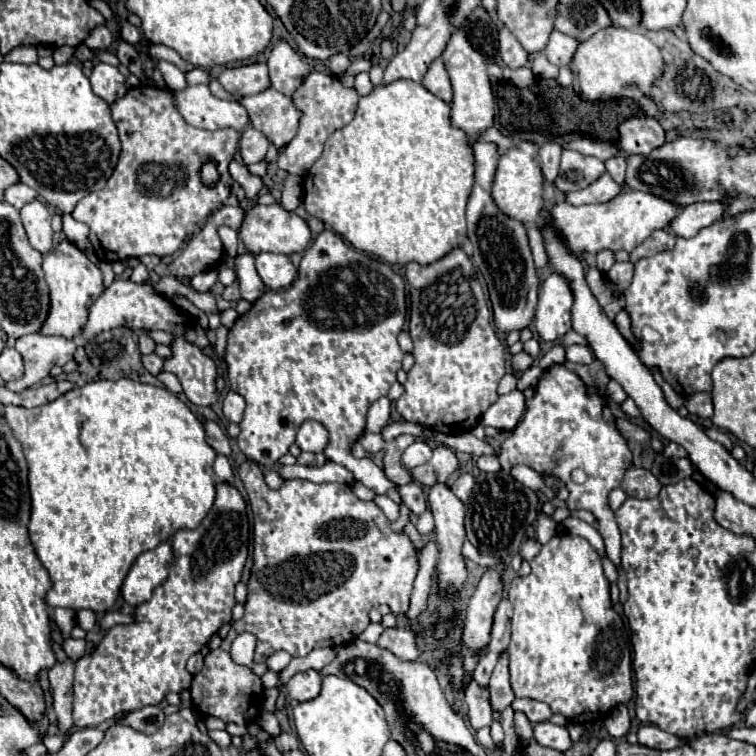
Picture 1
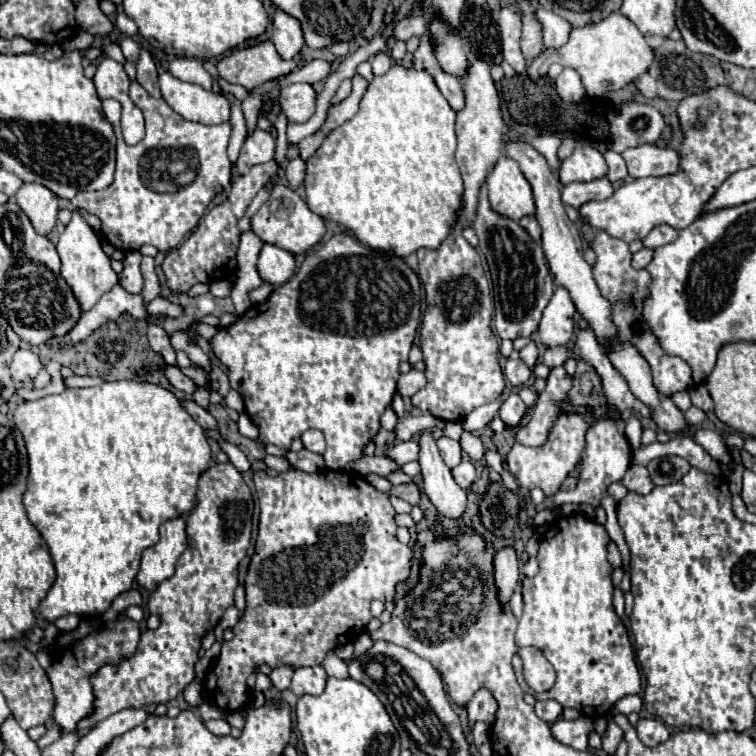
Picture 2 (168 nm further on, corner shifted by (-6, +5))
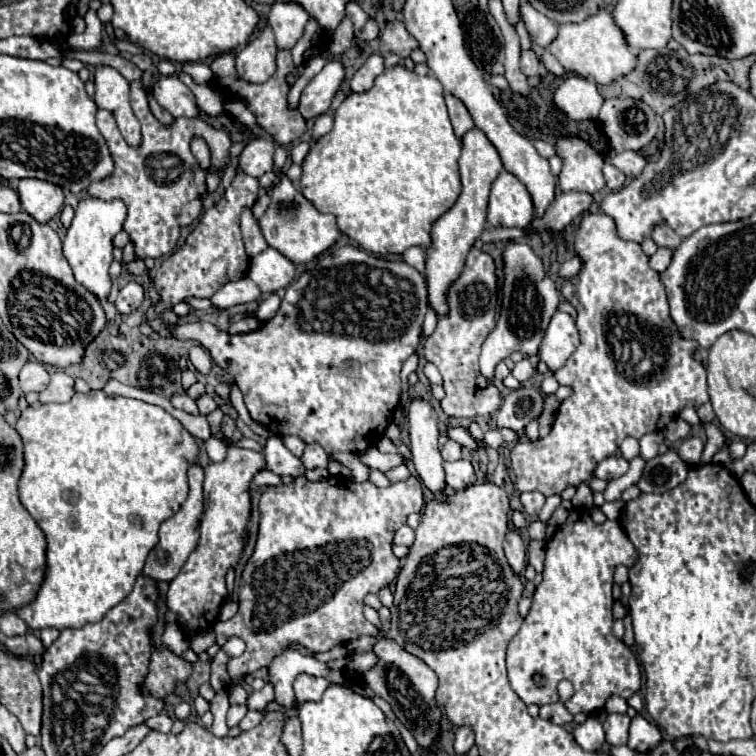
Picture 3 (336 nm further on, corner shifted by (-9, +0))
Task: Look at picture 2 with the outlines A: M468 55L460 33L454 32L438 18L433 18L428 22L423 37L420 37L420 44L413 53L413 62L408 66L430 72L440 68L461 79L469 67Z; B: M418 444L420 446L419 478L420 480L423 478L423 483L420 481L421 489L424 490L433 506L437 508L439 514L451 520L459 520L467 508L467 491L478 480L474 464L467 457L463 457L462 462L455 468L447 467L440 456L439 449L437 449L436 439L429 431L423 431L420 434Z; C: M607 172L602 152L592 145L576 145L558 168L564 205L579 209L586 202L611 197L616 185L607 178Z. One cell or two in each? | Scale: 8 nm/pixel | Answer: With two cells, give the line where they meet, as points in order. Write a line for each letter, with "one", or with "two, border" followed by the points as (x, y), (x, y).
A: two, border (427, 27), (432, 36), (434, 53), (439, 67)
B: two, border (451, 469), (450, 472), (454, 481), (466, 491)
C: two, border (606, 175), (589, 181), (573, 181), (563, 186)

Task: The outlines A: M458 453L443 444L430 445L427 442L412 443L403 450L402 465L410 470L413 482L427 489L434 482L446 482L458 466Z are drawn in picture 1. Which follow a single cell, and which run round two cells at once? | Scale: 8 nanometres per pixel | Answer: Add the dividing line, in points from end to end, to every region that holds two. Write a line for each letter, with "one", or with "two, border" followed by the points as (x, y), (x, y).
A: two, border (432, 445), (428, 459), (410, 470)

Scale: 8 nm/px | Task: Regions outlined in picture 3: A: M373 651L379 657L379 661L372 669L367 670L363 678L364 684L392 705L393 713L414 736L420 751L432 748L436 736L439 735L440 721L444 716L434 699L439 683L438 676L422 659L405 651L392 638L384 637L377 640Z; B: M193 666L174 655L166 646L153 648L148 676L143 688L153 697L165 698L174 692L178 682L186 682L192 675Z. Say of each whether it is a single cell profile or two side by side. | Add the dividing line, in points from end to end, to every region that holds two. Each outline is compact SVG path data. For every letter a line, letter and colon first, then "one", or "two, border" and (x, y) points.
A: one
B: one

